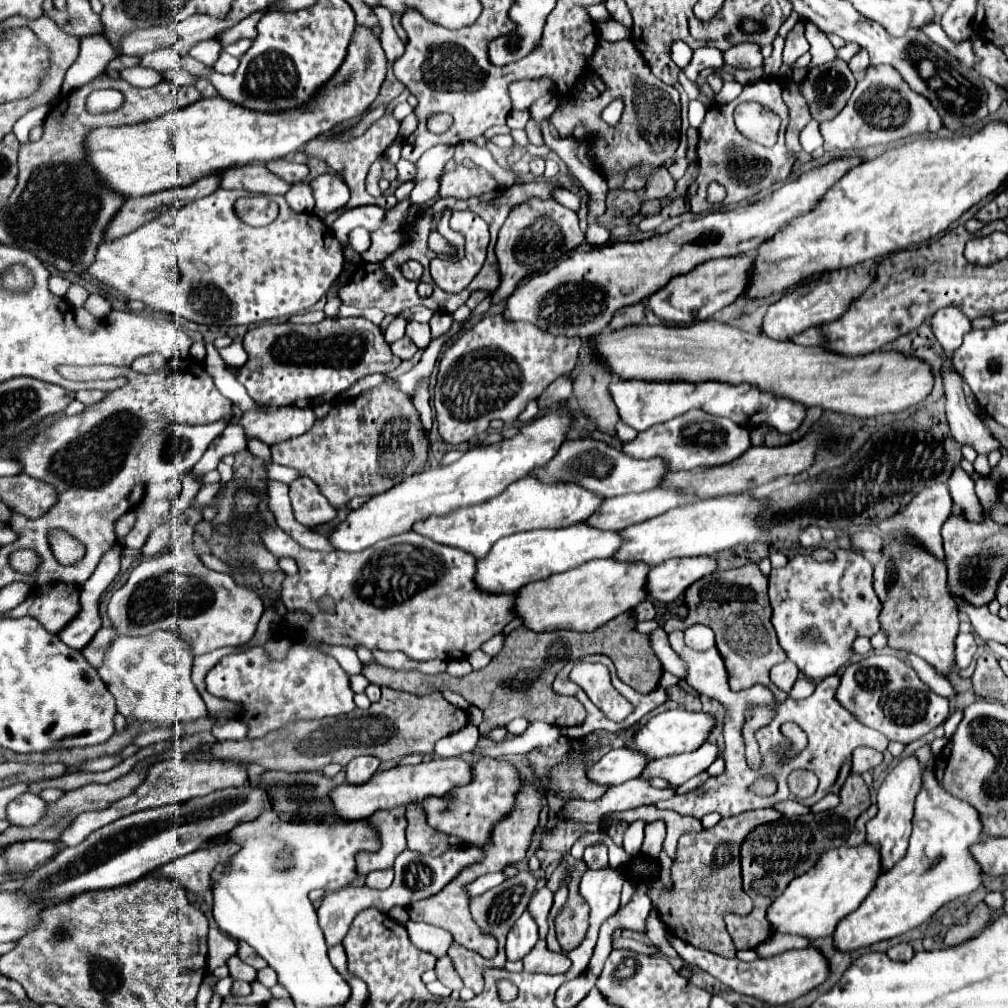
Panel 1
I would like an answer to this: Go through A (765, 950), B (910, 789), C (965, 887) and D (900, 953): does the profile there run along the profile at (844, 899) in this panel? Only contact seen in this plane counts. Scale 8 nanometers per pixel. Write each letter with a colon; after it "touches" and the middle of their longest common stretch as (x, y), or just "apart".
A: touches (792, 934)
B: touches (879, 853)
C: touches (858, 906)
D: apart

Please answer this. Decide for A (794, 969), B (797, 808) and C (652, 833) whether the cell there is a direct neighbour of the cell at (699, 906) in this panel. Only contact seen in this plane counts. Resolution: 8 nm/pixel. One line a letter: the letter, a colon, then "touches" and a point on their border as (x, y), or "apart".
A: touches (700, 948)
B: touches (777, 810)
C: touches (648, 856)

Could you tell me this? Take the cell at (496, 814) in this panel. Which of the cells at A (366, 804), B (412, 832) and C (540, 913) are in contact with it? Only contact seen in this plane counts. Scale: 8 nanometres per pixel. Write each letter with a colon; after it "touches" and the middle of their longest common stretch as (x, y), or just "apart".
A: touches (452, 790)
B: touches (437, 829)
C: apart

